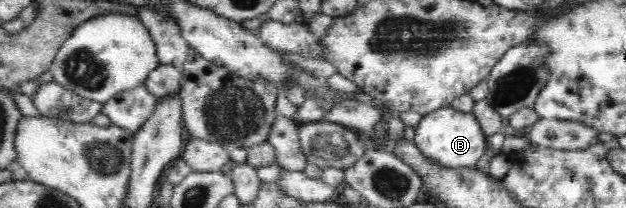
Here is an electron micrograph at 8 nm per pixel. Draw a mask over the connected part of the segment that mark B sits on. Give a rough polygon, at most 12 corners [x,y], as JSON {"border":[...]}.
{"border":[[444,107],[415,141],[446,167],[476,166],[489,151],[476,116]]}

